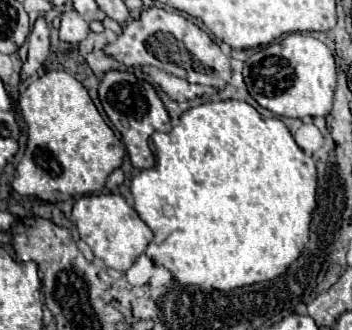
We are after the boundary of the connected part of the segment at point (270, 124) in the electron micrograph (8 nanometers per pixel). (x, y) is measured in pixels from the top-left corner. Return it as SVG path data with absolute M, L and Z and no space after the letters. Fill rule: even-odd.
M228 99L228 101L216 101L216 103L202 103L202 105L196 105L196 107L188 109L188 111L184 111L182 117L180 117L180 123L170 133L154 133L150 137L150 141L152 141L152 147L154 147L156 165L152 169L140 171L132 179L130 189L132 189L132 195L134 195L136 213L154 231L154 239L150 241L150 245L146 249L146 255L154 263L166 267L174 275L176 281L186 283L186 285L196 285L196 287L202 287L202 289L230 291L230 289L236 289L236 287L244 287L244 285L276 279L290 267L290 263L294 263L294 259L298 259L298 255L302 253L304 245L308 243L310 219L312 219L312 211L316 207L318 177L316 177L316 163L312 161L312 157L308 157L296 145L292 133L288 131L288 127L280 119L276 119L276 117L264 119L246 101Z

